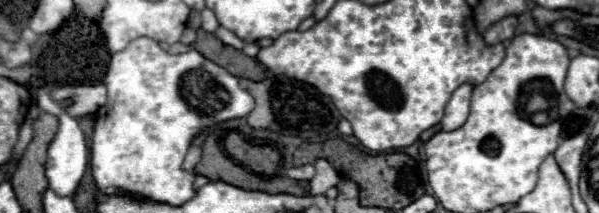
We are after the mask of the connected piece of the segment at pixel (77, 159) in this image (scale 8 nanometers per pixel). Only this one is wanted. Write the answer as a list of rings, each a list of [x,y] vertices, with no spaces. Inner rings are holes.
[[[44,85],[39,87],[37,91],[37,105],[42,111],[56,116],[59,124],[57,134],[55,134],[55,138],[49,144],[45,174],[47,174],[47,180],[49,180],[49,188],[53,188],[59,196],[71,196],[77,190],[77,186],[79,186],[79,182],[81,182],[81,178],[83,178],[83,174],[87,170],[89,150],[87,150],[85,134],[79,128],[77,120],[73,120],[71,116],[67,116],[67,113],[50,98],[51,90],[51,87]]]

